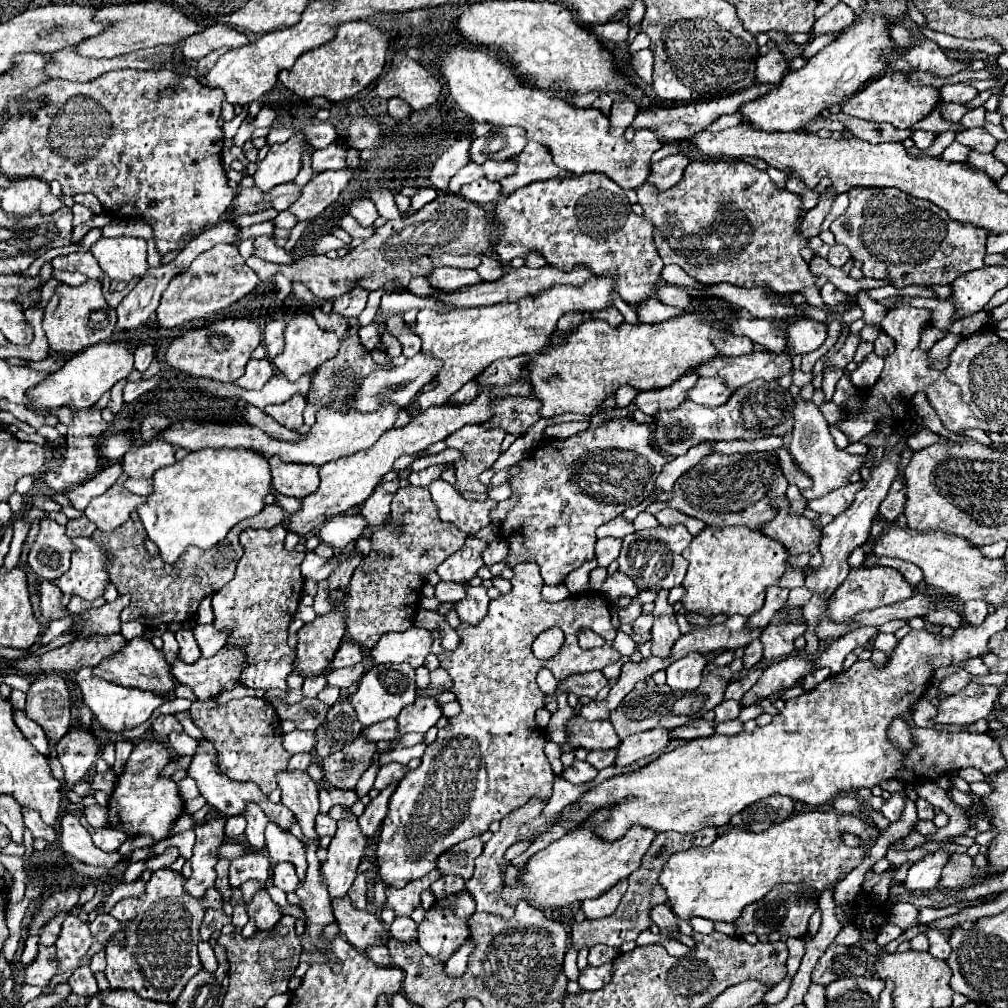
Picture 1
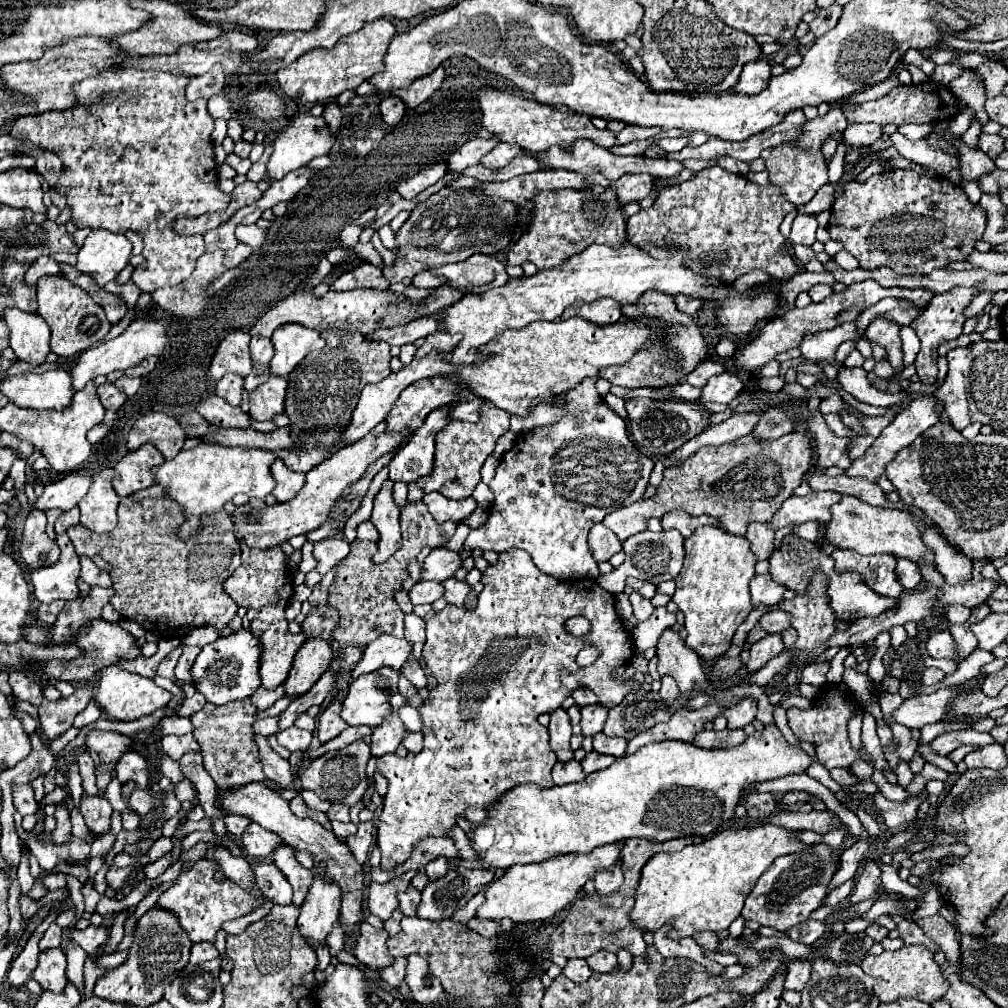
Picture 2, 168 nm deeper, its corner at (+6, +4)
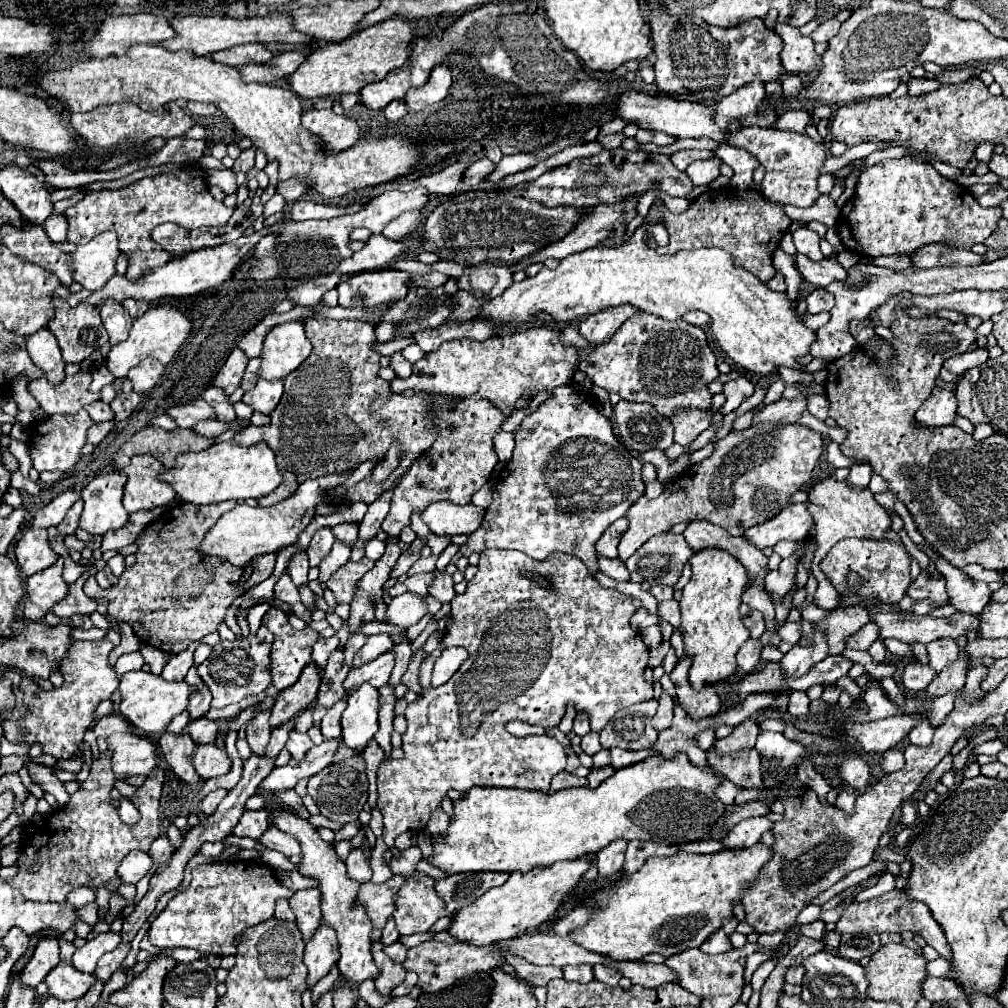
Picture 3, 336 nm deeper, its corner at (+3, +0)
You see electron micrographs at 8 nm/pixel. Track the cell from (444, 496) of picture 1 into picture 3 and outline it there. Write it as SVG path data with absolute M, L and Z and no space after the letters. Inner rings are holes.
M437 501L435 505L429 505L421 513L421 519L435 535L457 535L457 533L469 535L483 521L483 513L485 509L473 503L455 505L451 501Z

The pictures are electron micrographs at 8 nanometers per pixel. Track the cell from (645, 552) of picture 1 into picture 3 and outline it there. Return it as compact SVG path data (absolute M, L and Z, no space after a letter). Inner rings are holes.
M659 533L633 553L627 561L627 569L633 583L647 581L651 585L673 587L691 555L693 551L683 535Z

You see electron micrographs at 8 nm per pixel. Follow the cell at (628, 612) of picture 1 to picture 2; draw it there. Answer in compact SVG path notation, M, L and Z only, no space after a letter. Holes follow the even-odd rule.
M632 593L630 595L630 603L632 603L632 607L634 607L634 617L638 619L638 621L646 621L650 615L652 615L652 611L654 611L654 607L652 607L652 603L648 601L648 599L644 599L640 593Z

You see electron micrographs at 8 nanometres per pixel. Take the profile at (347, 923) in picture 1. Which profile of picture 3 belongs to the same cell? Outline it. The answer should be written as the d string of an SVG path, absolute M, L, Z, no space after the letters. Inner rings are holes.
M375 941L373 943L373 959L379 967L379 979L375 979L375 985L377 985L377 991L381 995L389 995L391 989L399 983L403 983L405 979L405 969L401 965L395 965L385 953L383 953L383 943L381 941Z

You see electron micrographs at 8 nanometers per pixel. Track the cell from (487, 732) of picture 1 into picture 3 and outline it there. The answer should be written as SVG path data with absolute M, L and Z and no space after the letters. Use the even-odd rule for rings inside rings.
M485 549L481 553L481 559L479 559L479 571L477 575L467 583L467 589L463 595L457 595L455 601L451 601L451 615L453 615L453 625L451 629L443 635L441 639L441 645L421 663L421 671L419 671L419 683L423 687L423 693L421 697L411 703L405 711L405 717L407 717L407 731L403 735L403 751L405 751L405 757L403 759L389 759L389 761L383 761L379 765L379 773L377 773L377 793L379 793L379 799L377 799L377 805L383 813L383 841L385 845L393 851L395 849L395 839L405 833L405 831L423 831L427 829L427 821L431 819L433 813L441 811L441 801L447 797L447 791L449 789L457 789L461 793L467 793L471 787L475 785L485 785L485 787L513 787L513 789L535 789L535 791L549 791L549 785L551 785L551 779L553 775L557 775L559 771L565 769L567 765L567 755L565 755L565 749L563 745L553 739L553 737L547 737L547 735L529 735L529 737L515 737L515 735L507 735L507 729L505 729L505 723L511 721L511 719L519 719L519 721L525 721L530 725L543 726L545 729L551 728L551 725L559 725L567 705L573 701L575 709L577 711L589 711L590 727L592 731L597 733L601 732L603 727L611 721L611 717L619 711L619 709L625 709L625 707L631 707L635 703L641 703L641 701L649 701L653 699L653 687L651 683L645 681L643 673L645 673L645 667L647 667L647 655L649 655L649 649L645 647L645 643L641 641L641 635L639 631L631 629L629 627L629 617L635 613L635 607L631 605L631 597L629 595L623 595L621 591L615 591L615 589L605 589L601 587L587 571L587 567L577 559L577 557L565 557L563 553L557 553L557 555L551 555L549 559L545 561L535 561L531 557L527 557L525 553L519 553L519 551L507 551L507 549ZM523 571L531 571L533 575L543 575L543 579L547 581L547 587L541 587L537 585L535 581L531 581L529 577L523 575ZM453 645L459 645L459 647L465 647L469 651L469 659L459 667L459 671L441 687L433 689L431 687L431 673L433 673L433 665L435 661L441 657L441 651L447 649L447 647L453 647Z

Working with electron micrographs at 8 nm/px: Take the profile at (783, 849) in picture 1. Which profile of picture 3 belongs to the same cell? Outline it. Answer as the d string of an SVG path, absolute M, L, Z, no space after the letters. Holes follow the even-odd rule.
M761 841L749 849L723 849L707 855L679 851L673 857L651 857L637 873L627 879L623 877L623 881L617 881L591 897L599 903L599 913L595 913L585 927L575 929L571 939L589 951L609 955L617 961L639 961L647 953L671 957L689 947L699 947L711 937L711 933L715 933L715 929L723 927L723 921L733 919L733 905L741 901L747 887L755 883L761 865L769 859L771 847Z

